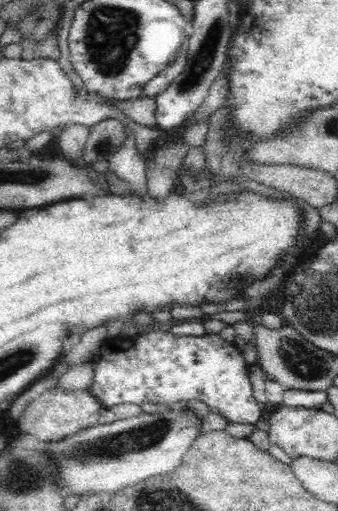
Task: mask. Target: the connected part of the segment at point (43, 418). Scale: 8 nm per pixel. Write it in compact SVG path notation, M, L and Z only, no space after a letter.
M47 391L37 401L33 401L19 418L19 429L23 433L35 435L41 442L53 439L67 438L77 431L96 426L99 423L100 401L89 391L75 391L75 393L61 393L61 391Z

